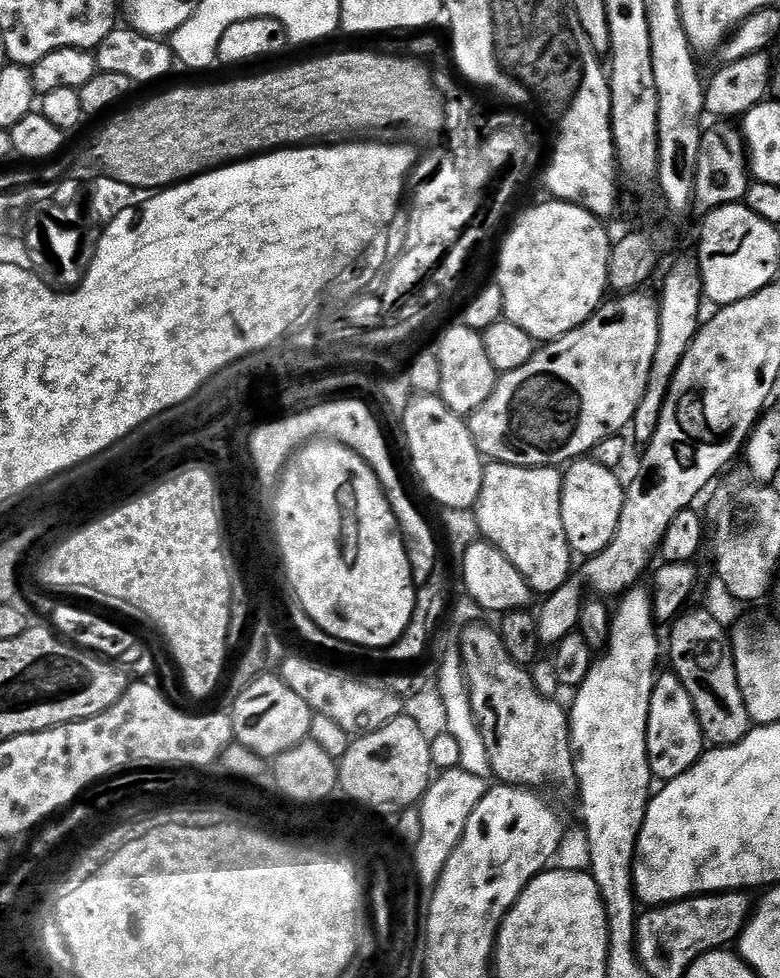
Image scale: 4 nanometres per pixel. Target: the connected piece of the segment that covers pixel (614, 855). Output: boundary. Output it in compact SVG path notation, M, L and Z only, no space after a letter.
M632 586L629 587L628 593L620 600L620 605L614 608L612 617L612 629L608 632L608 646L603 649L602 654L597 655L592 661L592 668L586 674L586 678L580 684L579 688L575 689L572 700L572 708L570 707L570 727L572 730L572 754L576 761L576 784L580 792L588 800L597 800L600 804L588 804L584 808L584 832L588 835L588 860L590 871L602 894L602 900L606 906L606 918L608 919L608 939L616 942L616 940L635 941L636 938L636 922L638 919L638 897L636 894L636 883L632 881L632 864L636 860L636 843L640 837L642 830L642 822L644 821L644 810L646 807L645 801L653 795L654 777L652 775L652 767L650 766L650 758L648 757L648 747L646 746L646 726L650 718L650 698L652 691L656 685L656 677L658 675L658 667L656 663L660 660L660 640L656 637L656 627L658 621L652 603L652 594L647 587Z

